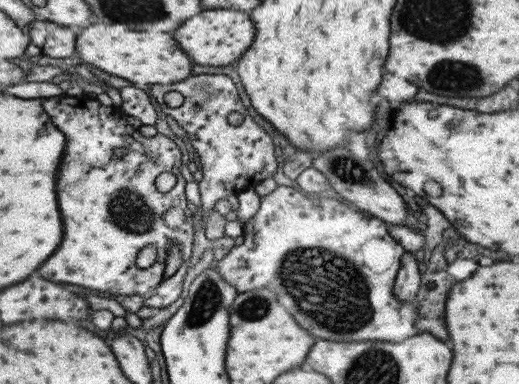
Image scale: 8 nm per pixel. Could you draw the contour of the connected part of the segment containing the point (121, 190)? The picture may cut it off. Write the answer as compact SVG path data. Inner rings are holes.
M66 94L57 95L54 97L45 98L43 100L43 110L47 112L47 116L51 118L51 124L57 128L57 130L61 130L65 137L65 152L67 154L63 154L61 156L61 164L59 164L59 170L57 170L57 180L55 180L55 194L57 194L57 204L59 204L59 214L61 214L61 222L63 222L63 236L61 236L61 242L59 242L59 246L55 248L55 252L41 264L41 268L37 270L39 274L41 274L41 278L45 278L45 280L51 280L51 282L65 282L65 284L75 284L75 286L83 286L83 288L91 288L91 290L99 290L101 292L108 292L111 296L129 296L131 294L137 294L137 296L141 296L143 298L143 304L145 307L151 308L153 311L158 309L164 309L169 306L171 302L177 300L179 298L179 293L181 292L181 282L182 278L185 275L187 269L187 264L189 262L189 255L191 254L191 242L192 242L192 234L193 234L193 225L190 221L189 213L186 210L187 200L185 199L185 195L183 194L183 187L185 181L183 177L180 176L179 173L179 164L181 162L181 152L177 149L177 146L173 141L171 141L168 137L160 135L156 133L152 137L142 136L138 128L134 128L129 125L126 121L126 115L118 108L115 107L107 107L101 106L99 102L94 98L91 100L89 97L84 96L83 94L78 97L70 97ZM113 148L119 148L124 150L124 155L122 158L113 159L112 150ZM161 172L171 172L173 176L176 178L175 185L165 193L158 192L155 189L155 178L157 178L158 174ZM173 206L177 206L177 208L181 208L185 210L186 215L188 217L188 221L185 222L179 229L171 229L163 223L163 212L167 210L167 208L171 208ZM170 240L174 240L174 242L178 242L180 246L180 259L181 265L177 267L177 270L171 275L168 274L165 270L166 266L166 252L168 252L168 244L170 244ZM151 246L151 248L155 248L155 252L152 253L152 261L149 265L149 268L137 268L135 266L135 257L138 250L141 250L141 247Z

